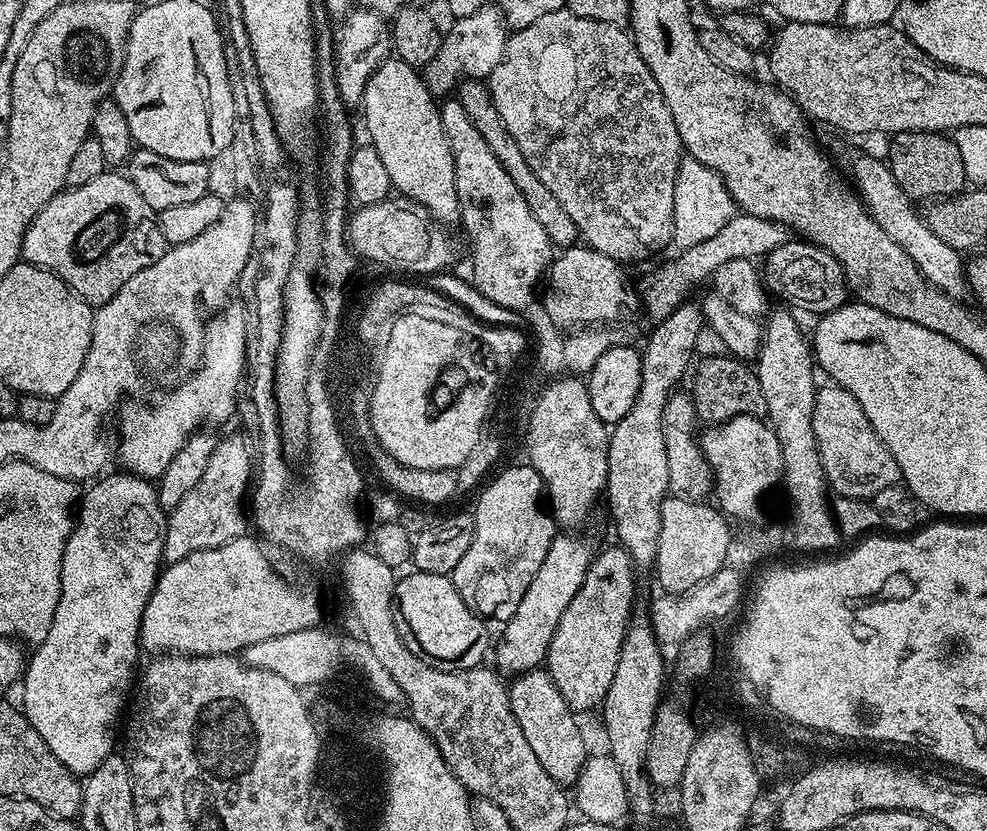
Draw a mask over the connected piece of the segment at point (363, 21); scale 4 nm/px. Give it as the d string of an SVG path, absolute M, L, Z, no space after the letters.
M355 7L339 21L334 32L336 54L336 81L342 102L349 106L359 105L364 99L366 82L393 55L392 30L389 21L371 8Z

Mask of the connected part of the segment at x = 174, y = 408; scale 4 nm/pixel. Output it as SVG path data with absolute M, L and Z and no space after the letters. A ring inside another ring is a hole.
M235 302L213 316L216 317L213 320L211 317L204 329L204 355L200 367L187 380L165 391L157 404L124 402L119 405L120 464L125 473L159 481L166 466L170 466L174 454L182 450L188 437L197 435L200 423L204 423L204 426L208 426L208 423L220 424L235 414L240 375L246 372L244 351L250 348L250 324L244 321L244 312Z

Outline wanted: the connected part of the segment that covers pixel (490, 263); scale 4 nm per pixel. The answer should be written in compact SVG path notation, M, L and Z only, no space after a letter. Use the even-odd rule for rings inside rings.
M455 98L439 105L442 118L442 130L446 130L446 138L450 142L450 150L454 158L454 178L458 186L458 202L460 203L459 223L464 224L468 236L472 239L472 276L470 283L490 302L494 302L503 308L509 308L512 312L520 312L532 300L532 295L537 295L542 281L554 259L554 245L548 240L546 230L530 214L530 206L526 206L526 198L518 191L518 186L502 170L502 162L494 158L494 150L486 146L486 138L478 134L474 122L466 118L466 110L462 110L460 101Z

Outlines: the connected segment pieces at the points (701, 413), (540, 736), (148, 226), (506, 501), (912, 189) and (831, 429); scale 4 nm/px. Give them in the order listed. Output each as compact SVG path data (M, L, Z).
M725 354L703 357L699 363L700 365L695 365L690 376L690 380L692 378L690 396L695 401L697 417L705 425L724 424L735 416L767 417L766 394L762 394L762 386L755 371L745 361Z
M531 670L519 673L507 685L510 710L518 718L518 726L522 726L522 734L530 750L534 750L538 762L542 762L542 770L554 778L561 786L575 785L580 779L584 762L590 755L590 749L584 745L584 736L580 733L580 724L575 720L573 709L569 708L562 694L547 671Z
M105 170L102 174L98 174L98 178L93 178L91 182L65 187L63 192L60 192L50 202L46 202L46 206L42 206L42 210L30 222L20 251L21 257L27 263L37 264L40 268L45 268L47 272L54 273L62 283L79 294L93 310L100 308L106 302L110 302L110 298L114 298L114 294L118 294L118 290L122 290L122 286L126 286L126 282L130 282L130 278L134 278L134 274L138 274L138 270L146 270L146 266L154 266L154 262L158 262L158 258L162 258L162 254L167 252L170 247L166 238L162 238L158 213L150 206L150 202L146 202L146 198L142 198L142 194L138 194L138 190L128 181L127 175L120 173L119 176L116 172L119 171Z
M521 462L517 468L508 468L494 476L479 489L480 497L477 498L476 510L474 509L473 541L470 542L466 554L463 554L462 560L454 566L450 579L462 602L466 602L466 606L470 606L470 610L477 616L489 621L506 622L512 617L514 610L518 610L522 594L526 594L534 574L538 574L542 561L546 559L546 550L550 550L550 542L558 535L558 525L542 499L542 478L531 466Z
M942 132L895 133L886 144L886 163L898 186L902 186L902 190L906 190L906 194L916 202L958 196L969 183L955 139Z
M821 387L814 402L814 438L824 467L824 479L837 497L867 500L901 479L898 462L874 434L874 426L866 418L862 406L845 388Z

